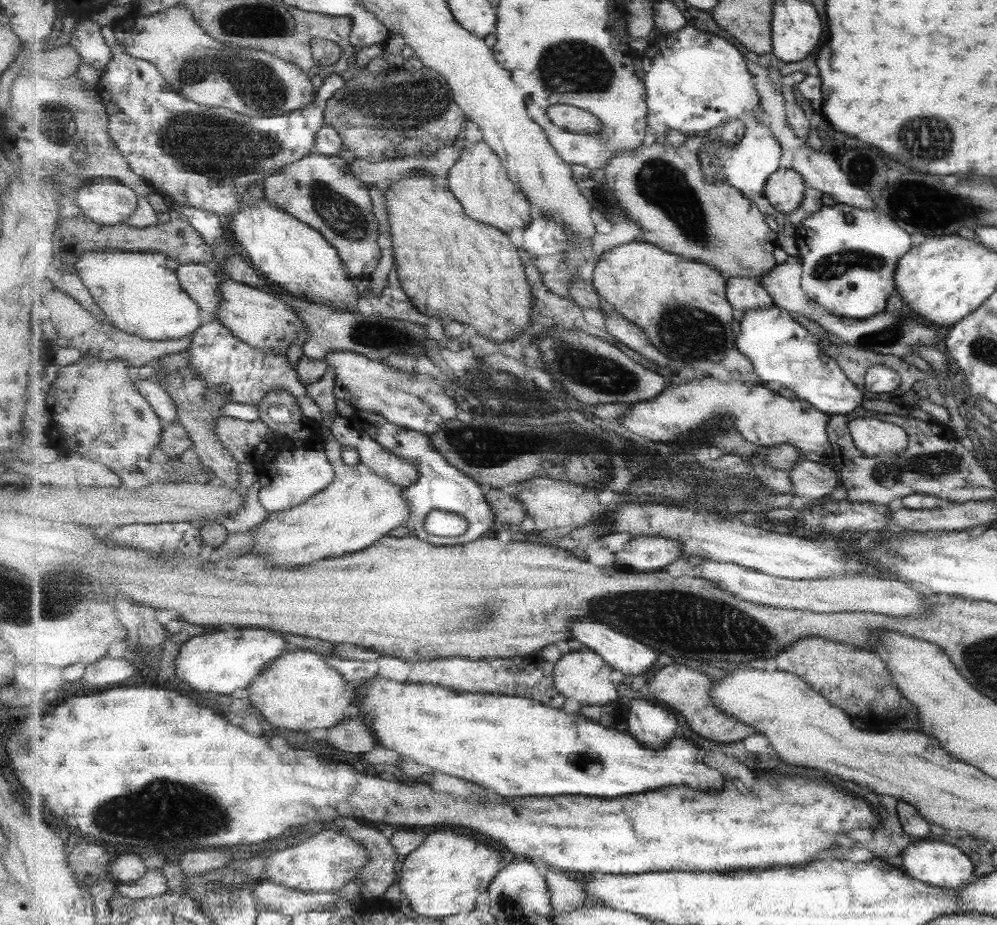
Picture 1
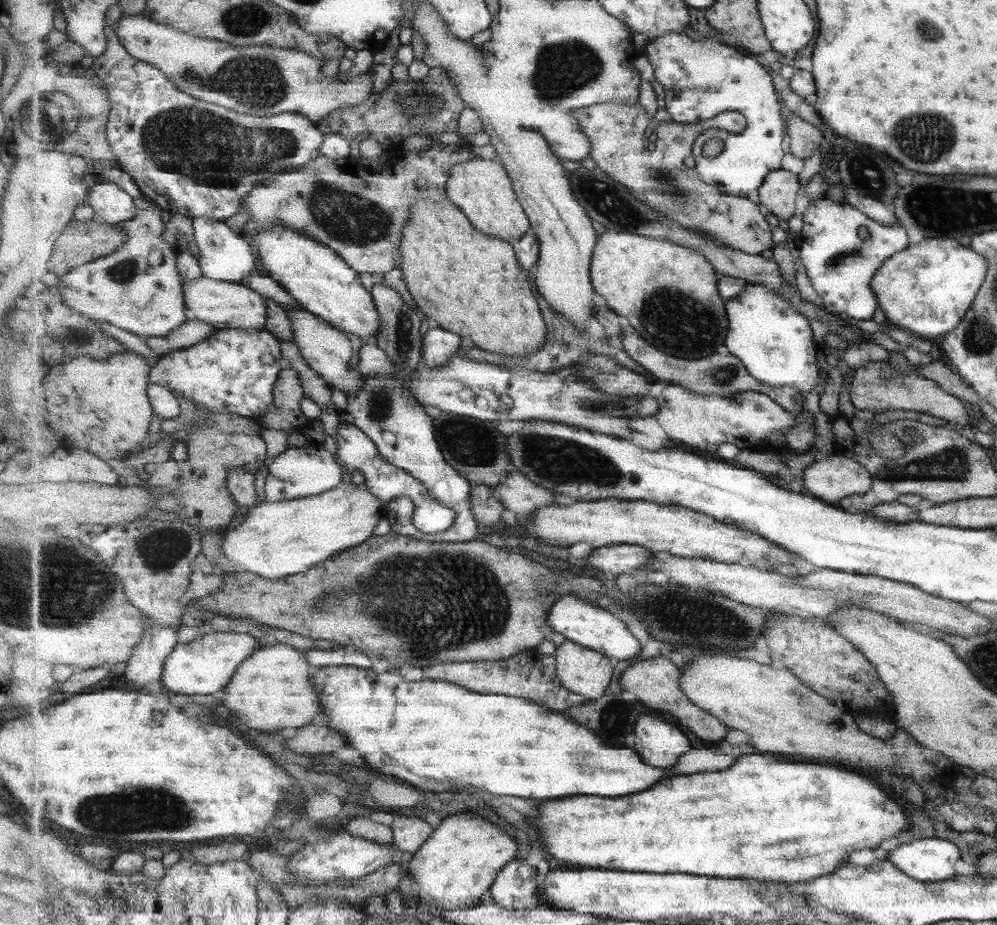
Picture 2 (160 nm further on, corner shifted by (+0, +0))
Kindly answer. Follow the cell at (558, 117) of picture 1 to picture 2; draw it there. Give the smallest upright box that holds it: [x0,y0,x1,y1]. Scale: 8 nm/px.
[573,102,775,254]

